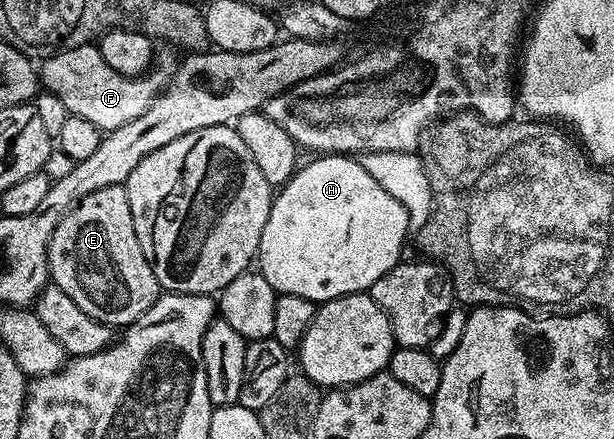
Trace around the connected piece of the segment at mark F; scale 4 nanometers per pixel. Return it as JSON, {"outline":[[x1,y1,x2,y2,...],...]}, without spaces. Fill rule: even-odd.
{"outline":[[71,44,69,48,51,52,47,56,51,57,43,63,42,69,40,65,41,88,56,95,56,99,64,103,71,117,88,119,103,131,124,127,124,123,132,123,132,119,144,115,144,111,152,107,152,103,172,76,169,68,166,70,158,69,159,67,151,68,140,77,120,75,120,71,112,71,112,67,108,67,97,44]]}

